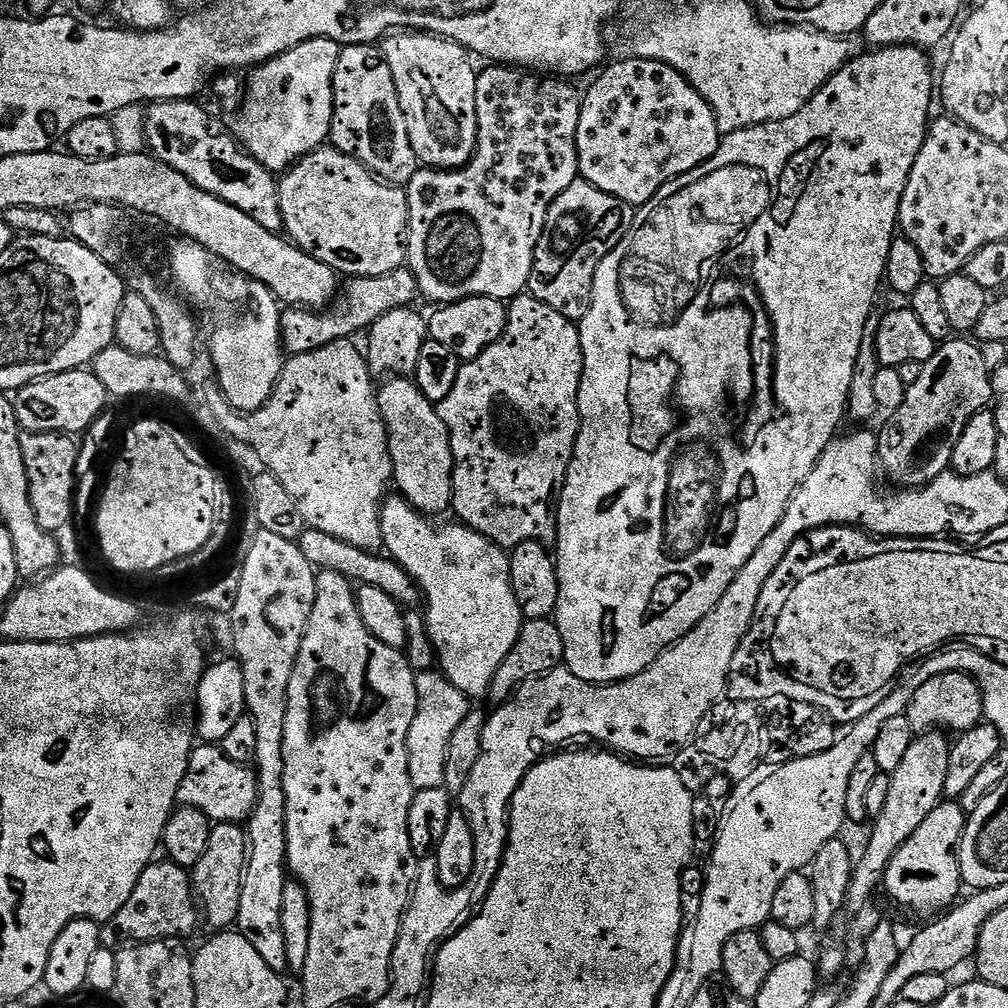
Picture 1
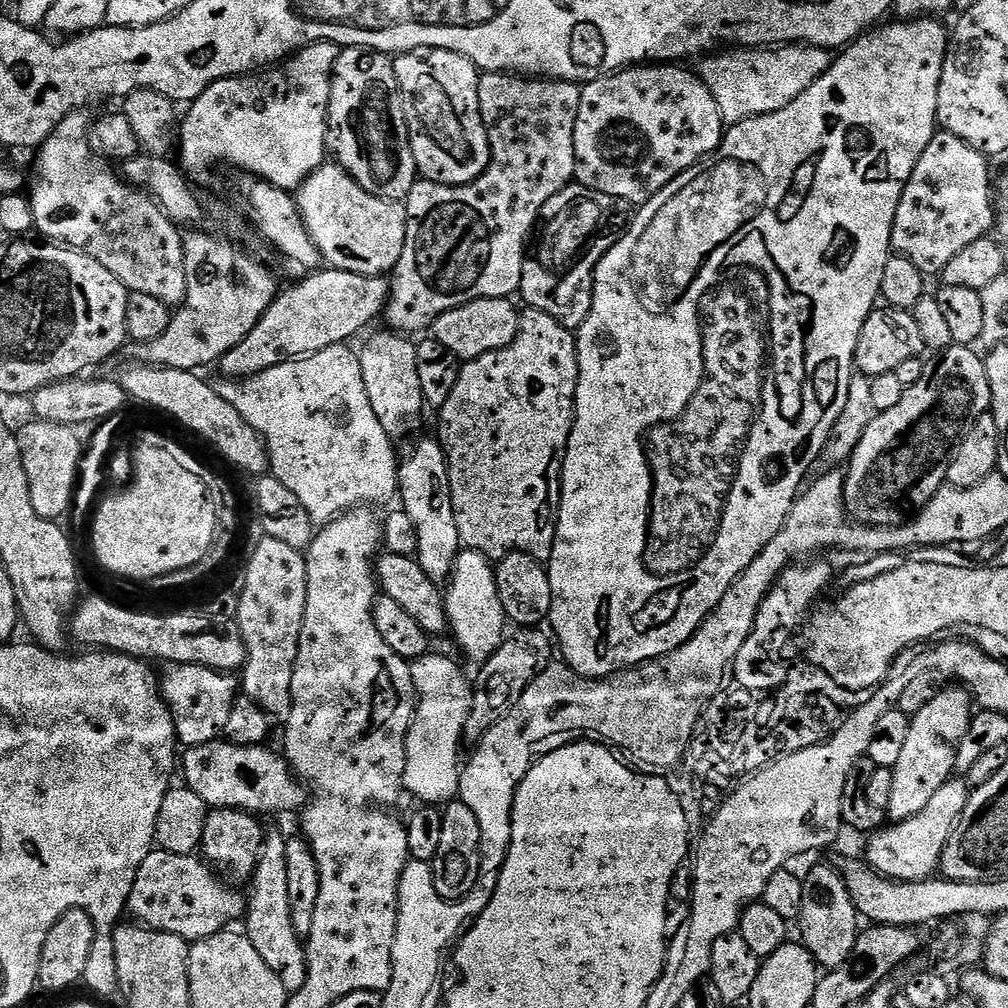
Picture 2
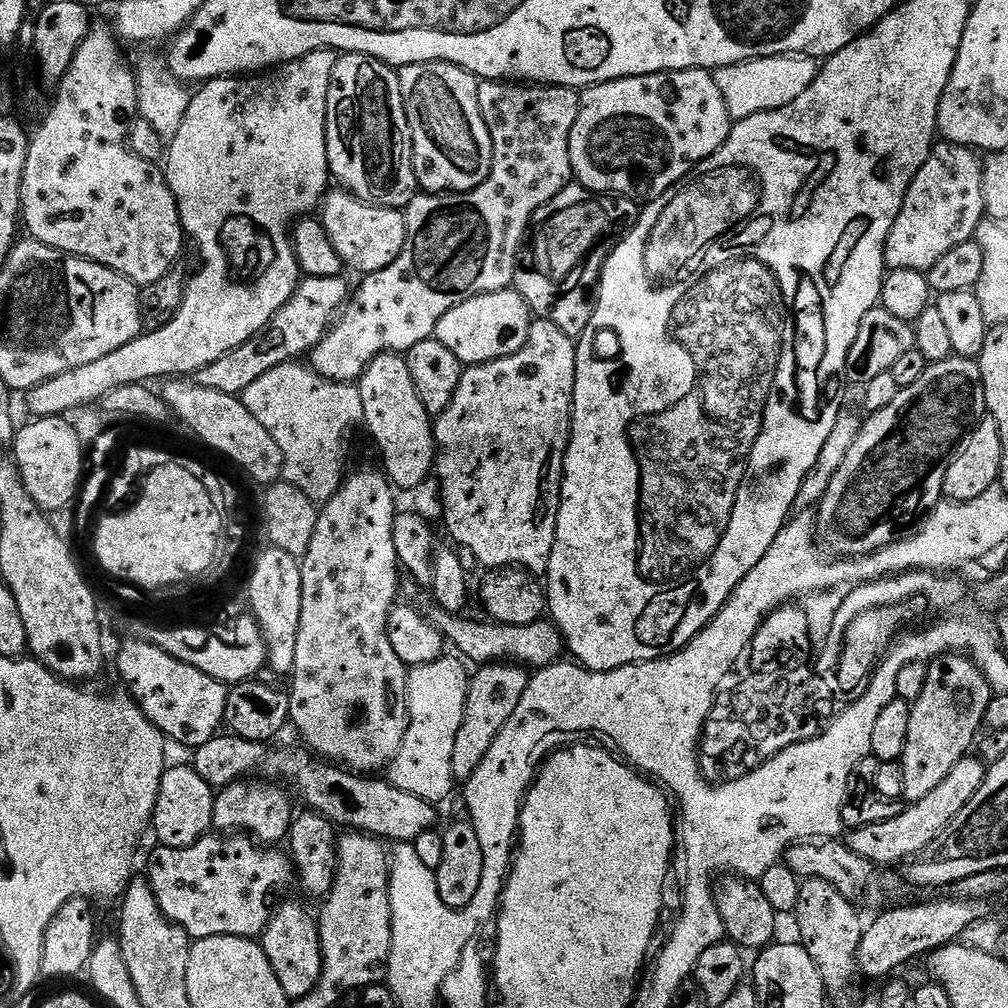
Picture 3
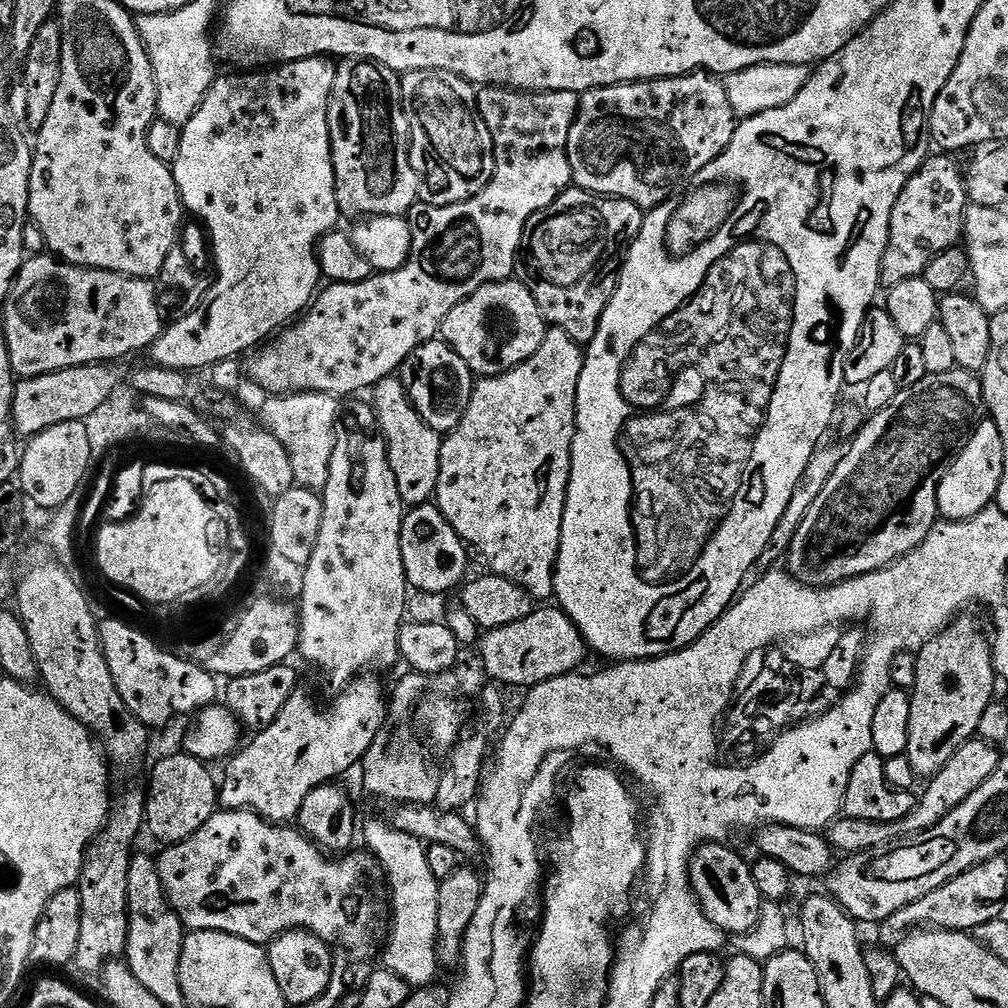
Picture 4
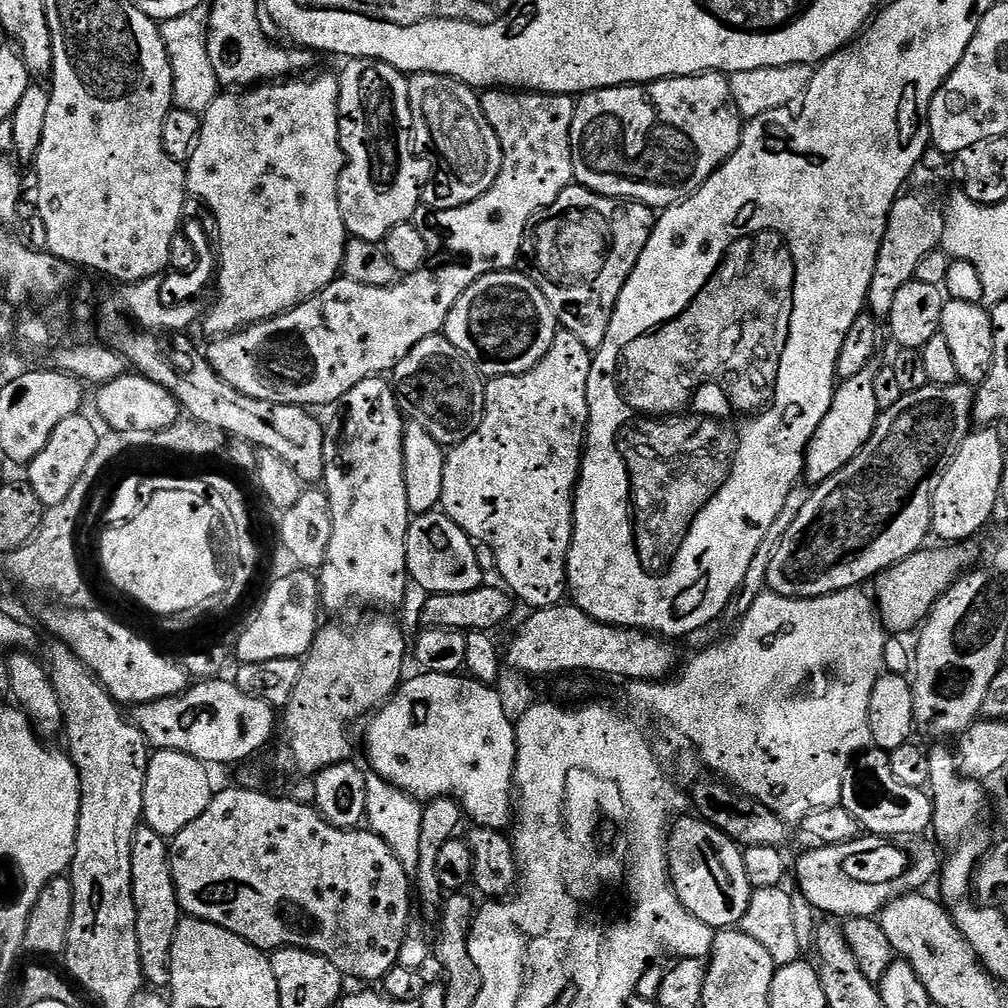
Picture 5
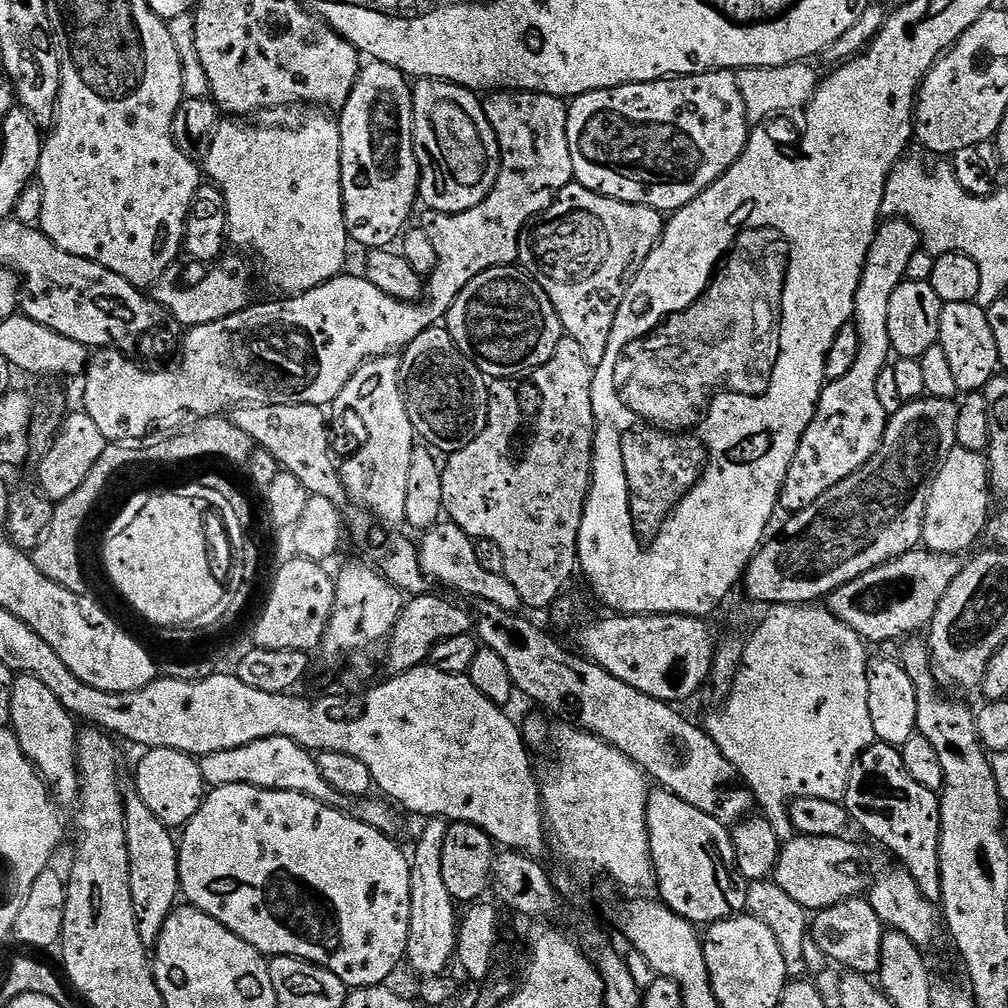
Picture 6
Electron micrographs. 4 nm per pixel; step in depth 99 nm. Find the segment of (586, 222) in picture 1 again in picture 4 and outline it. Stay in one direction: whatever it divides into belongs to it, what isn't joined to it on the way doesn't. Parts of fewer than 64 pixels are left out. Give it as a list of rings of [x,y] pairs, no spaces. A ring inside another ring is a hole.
[[[573,186],[567,192],[563,192],[550,206],[546,206],[546,210],[534,214],[530,218],[530,222],[526,222],[526,230],[520,243],[520,254],[518,257],[519,275],[522,277],[523,283],[527,284],[528,289],[534,294],[534,302],[538,302],[544,319],[548,321],[551,327],[566,330],[566,334],[570,334],[570,338],[574,338],[576,344],[586,346],[594,338],[594,334],[600,325],[602,314],[614,294],[616,283],[620,280],[620,268],[624,265],[625,253],[627,253],[629,244],[635,240],[636,235],[642,230],[645,215],[645,209],[639,208],[634,202],[618,200],[614,196],[599,196],[596,192],[586,192],[582,188]]]

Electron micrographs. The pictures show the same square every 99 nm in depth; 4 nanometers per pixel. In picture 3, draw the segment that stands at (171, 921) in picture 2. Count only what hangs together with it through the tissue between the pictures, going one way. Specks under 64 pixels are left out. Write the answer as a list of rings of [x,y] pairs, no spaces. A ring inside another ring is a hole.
[[[209,834],[189,848],[156,846],[148,856],[146,875],[166,918],[186,929],[193,941],[215,936],[256,938],[263,933],[277,907],[276,895],[294,884],[294,865],[289,853],[280,850],[276,846],[261,846],[244,834]]]

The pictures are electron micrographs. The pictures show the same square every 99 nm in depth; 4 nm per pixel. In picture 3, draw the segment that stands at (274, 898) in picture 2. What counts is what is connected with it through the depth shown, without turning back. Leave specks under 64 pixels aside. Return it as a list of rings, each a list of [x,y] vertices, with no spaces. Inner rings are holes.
[[[288,900],[273,911],[272,917],[264,927],[258,943],[264,949],[270,966],[274,966],[274,974],[278,974],[278,983],[288,996],[289,1001],[300,1000],[308,996],[314,986],[322,978],[322,942],[320,941],[320,925],[317,917],[312,916],[300,904]]]

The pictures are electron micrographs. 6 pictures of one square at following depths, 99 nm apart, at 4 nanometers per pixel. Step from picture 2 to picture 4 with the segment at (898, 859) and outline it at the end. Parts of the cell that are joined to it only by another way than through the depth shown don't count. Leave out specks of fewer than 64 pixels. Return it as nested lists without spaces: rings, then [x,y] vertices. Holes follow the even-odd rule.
[[[979,738],[968,740],[962,746],[958,746],[958,750],[954,750],[954,758],[946,762],[944,769],[927,781],[928,789],[925,790],[924,797],[921,795],[917,799],[910,814],[906,814],[906,818],[896,820],[893,824],[883,824],[866,818],[841,815],[826,829],[828,843],[837,853],[851,854],[865,852],[871,848],[884,848],[901,838],[914,836],[918,832],[933,828],[935,824],[942,822],[942,818],[946,818],[946,814],[962,806],[962,802],[966,802],[966,798],[970,798],[970,794],[974,794],[974,790],[978,790],[978,786],[982,786],[982,782],[986,782],[986,778],[990,778],[994,770],[998,770],[1002,759],[1000,751],[997,745],[989,744],[987,740]]]

